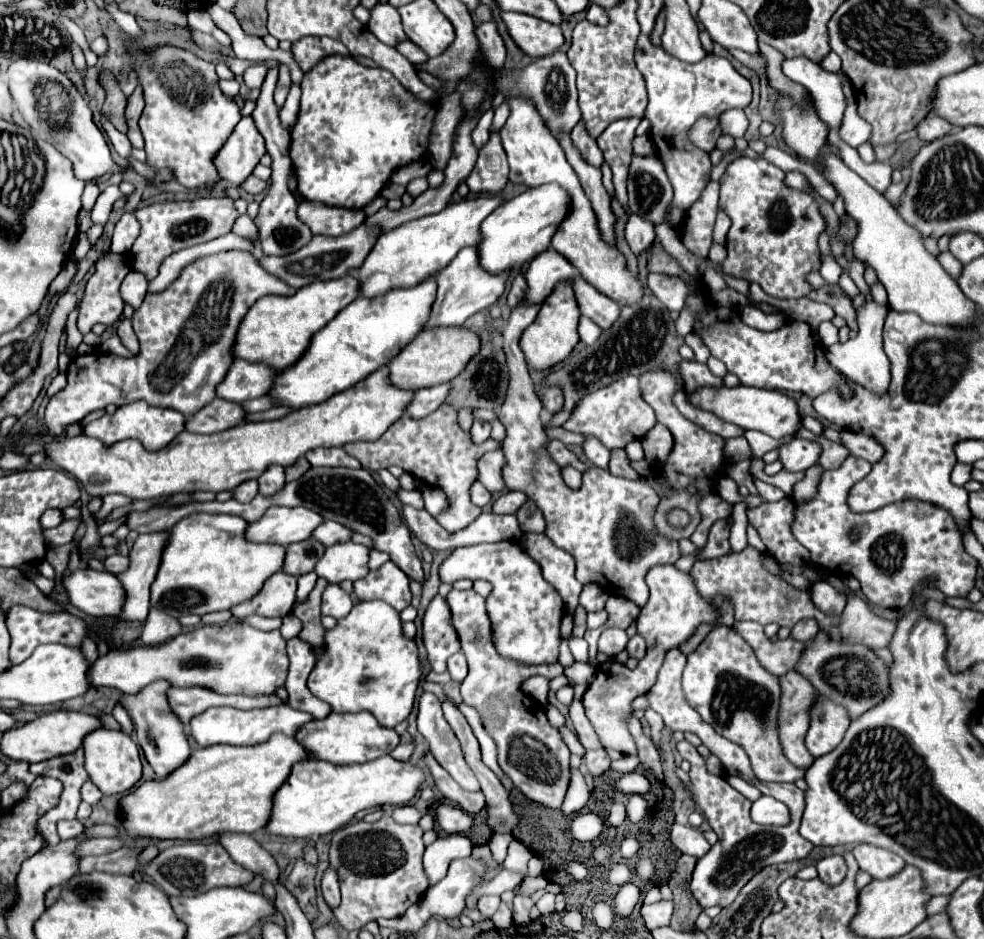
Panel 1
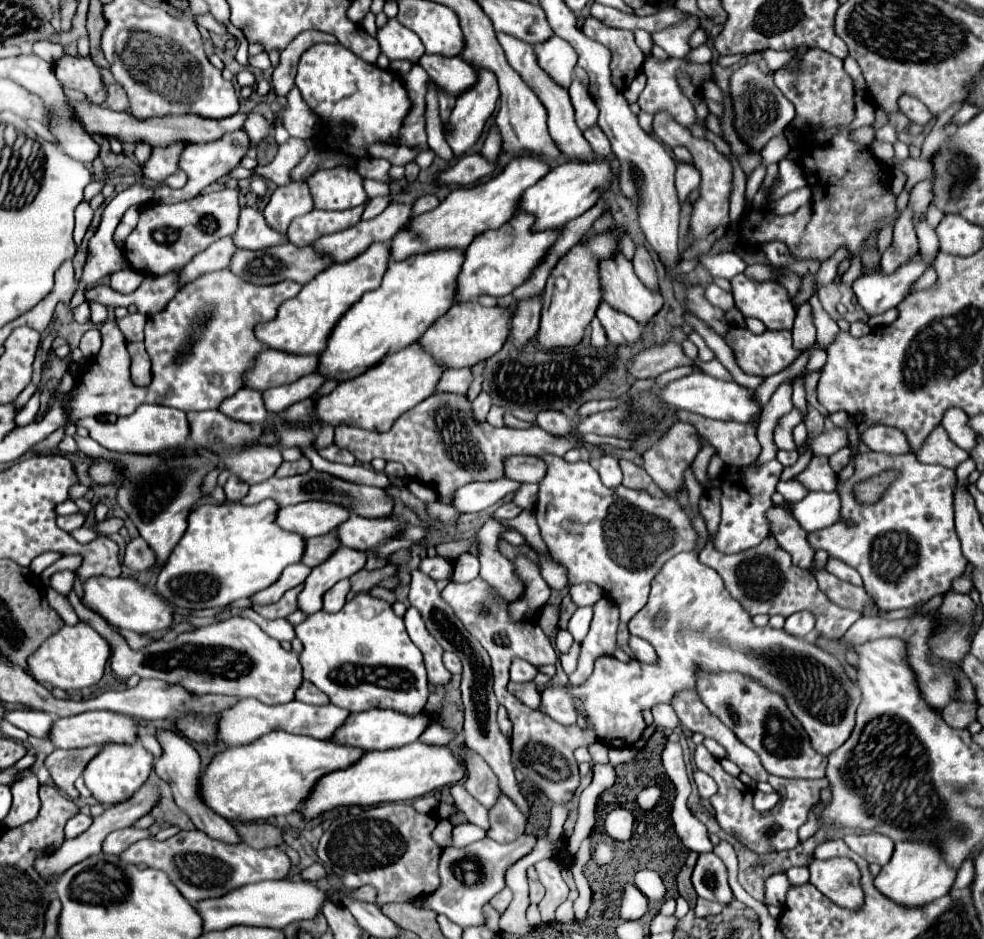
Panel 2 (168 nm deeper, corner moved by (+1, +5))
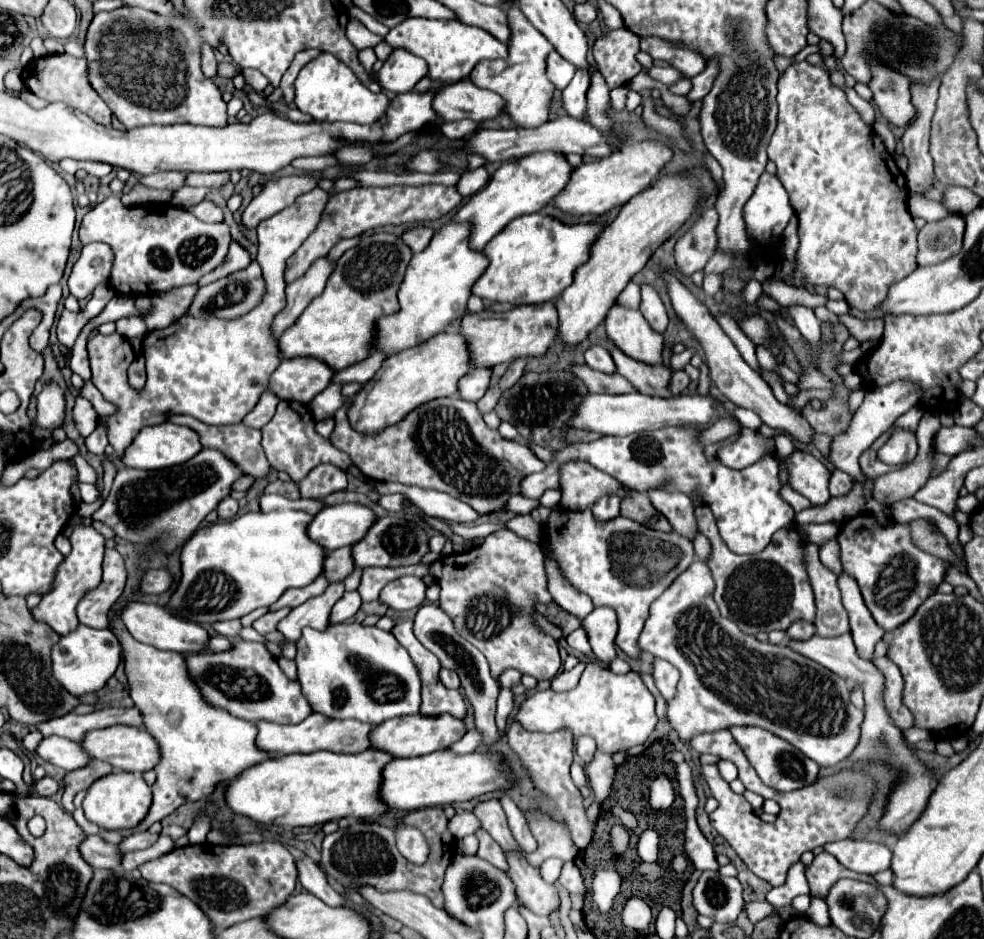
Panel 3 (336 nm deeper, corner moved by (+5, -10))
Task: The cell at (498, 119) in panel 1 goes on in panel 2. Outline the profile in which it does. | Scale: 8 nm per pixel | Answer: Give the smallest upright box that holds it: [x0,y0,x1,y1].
[481,125,503,159]

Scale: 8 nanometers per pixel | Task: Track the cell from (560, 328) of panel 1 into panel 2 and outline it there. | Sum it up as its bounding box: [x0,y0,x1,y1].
[537,229,621,349]

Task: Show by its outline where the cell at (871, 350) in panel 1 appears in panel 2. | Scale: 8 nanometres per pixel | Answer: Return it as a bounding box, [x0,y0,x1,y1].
[853,265,925,315]

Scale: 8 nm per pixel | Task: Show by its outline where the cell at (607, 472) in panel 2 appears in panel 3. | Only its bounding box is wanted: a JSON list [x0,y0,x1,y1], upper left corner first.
[591,496,619,522]

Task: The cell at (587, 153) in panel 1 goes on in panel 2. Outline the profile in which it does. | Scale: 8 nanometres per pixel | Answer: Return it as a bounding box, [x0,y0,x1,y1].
[569,79,599,131]

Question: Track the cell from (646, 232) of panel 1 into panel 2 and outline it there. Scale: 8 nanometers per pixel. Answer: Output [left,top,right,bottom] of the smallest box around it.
[633,245,657,291]

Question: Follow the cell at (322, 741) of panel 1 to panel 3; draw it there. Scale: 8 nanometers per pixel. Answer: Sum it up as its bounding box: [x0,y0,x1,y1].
[373,714,467,758]

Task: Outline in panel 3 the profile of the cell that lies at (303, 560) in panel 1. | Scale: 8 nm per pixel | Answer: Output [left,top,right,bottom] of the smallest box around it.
[325,548,355,582]

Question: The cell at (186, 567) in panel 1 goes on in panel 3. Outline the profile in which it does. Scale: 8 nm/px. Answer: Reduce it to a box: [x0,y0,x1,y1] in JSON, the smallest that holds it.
[169,510,325,624]

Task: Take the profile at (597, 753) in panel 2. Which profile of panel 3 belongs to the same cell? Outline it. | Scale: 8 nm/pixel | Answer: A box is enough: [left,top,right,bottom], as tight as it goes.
[575,736,597,764]

